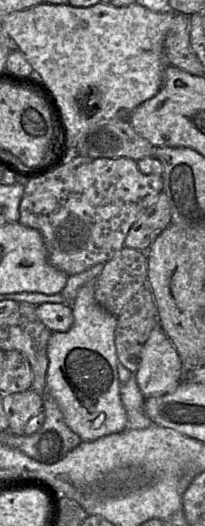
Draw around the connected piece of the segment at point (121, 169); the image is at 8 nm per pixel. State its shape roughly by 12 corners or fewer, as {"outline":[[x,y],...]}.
{"outline":[[74,155],[25,182],[19,223],[69,277],[112,260],[162,190]]}

